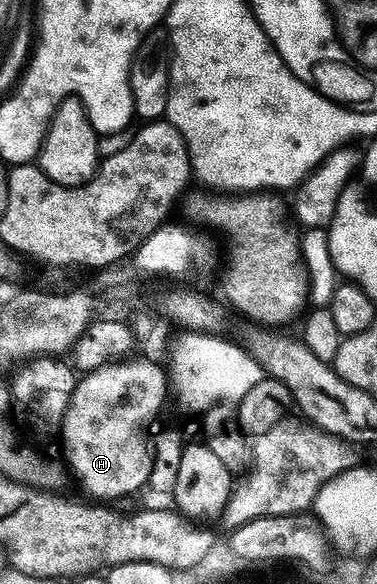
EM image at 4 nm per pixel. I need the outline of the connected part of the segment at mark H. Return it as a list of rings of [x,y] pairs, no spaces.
[[[134,358],[104,364],[94,372],[86,372],[80,377],[75,390],[69,399],[65,413],[61,415],[61,444],[65,447],[64,463],[71,476],[89,497],[97,502],[113,502],[120,496],[129,496],[132,492],[143,489],[149,483],[152,470],[153,445],[151,436],[145,433],[145,427],[157,416],[157,411],[165,404],[165,384],[167,388],[167,372],[160,368],[161,364],[149,359]]]

